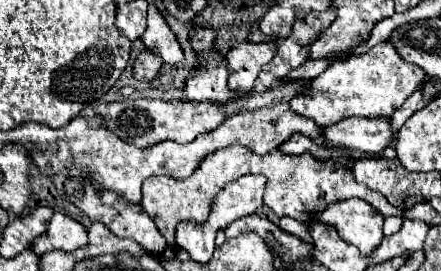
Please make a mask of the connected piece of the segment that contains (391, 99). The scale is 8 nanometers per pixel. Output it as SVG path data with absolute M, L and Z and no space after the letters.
M383 41L363 55L353 55L345 63L329 65L321 75L309 79L303 93L297 93L289 107L297 115L315 119L321 127L329 127L347 117L381 117L393 115L395 109L419 87L425 71L417 65L409 65L399 59L395 47Z

